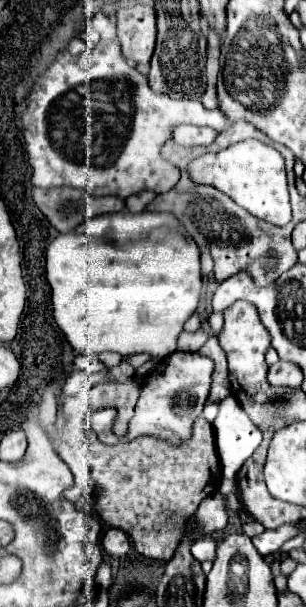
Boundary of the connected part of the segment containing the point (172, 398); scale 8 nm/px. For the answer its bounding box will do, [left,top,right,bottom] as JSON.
[90,351,214,445]

